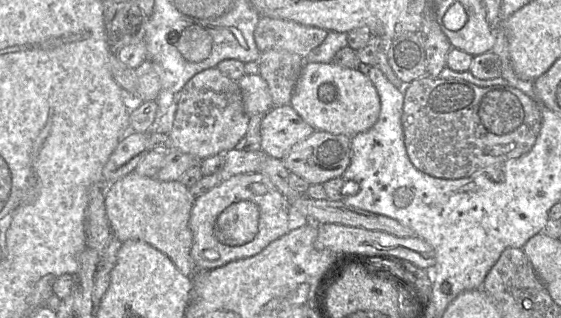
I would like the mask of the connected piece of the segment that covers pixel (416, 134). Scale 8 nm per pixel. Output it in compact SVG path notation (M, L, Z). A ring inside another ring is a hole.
M425 75L406 85L403 93L402 127L408 157L419 171L437 178L465 178L487 167L519 158L532 149L542 126L538 103L509 84L481 87L463 79Z

